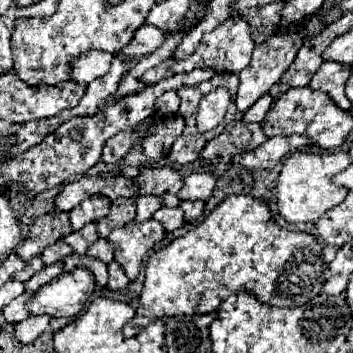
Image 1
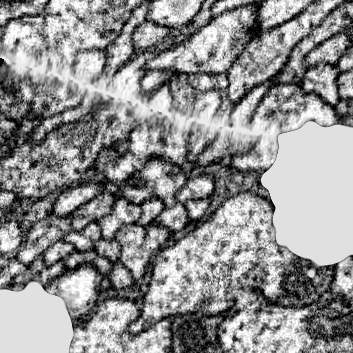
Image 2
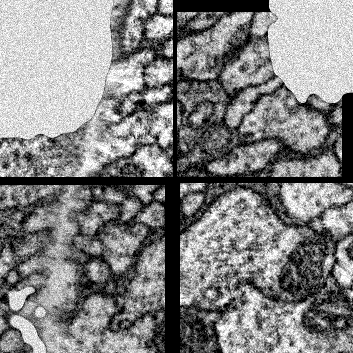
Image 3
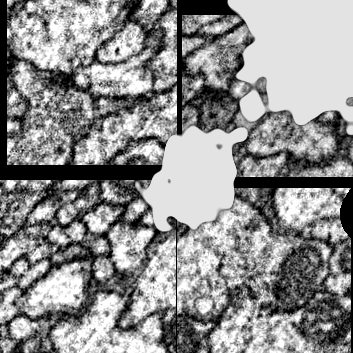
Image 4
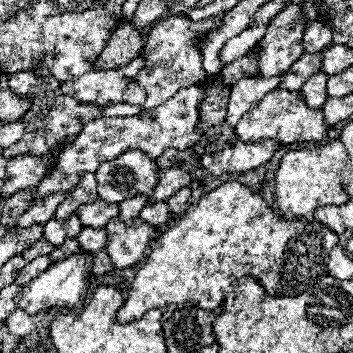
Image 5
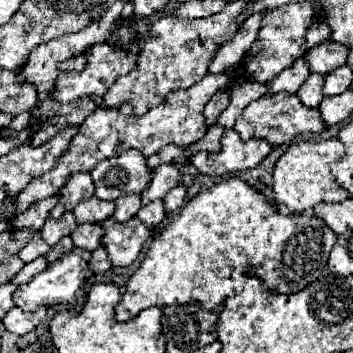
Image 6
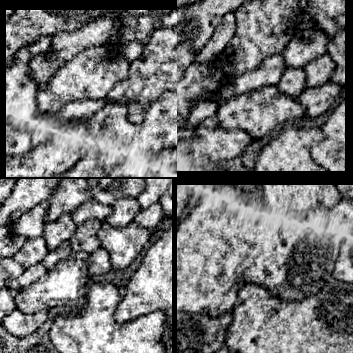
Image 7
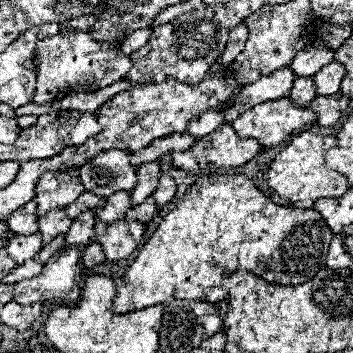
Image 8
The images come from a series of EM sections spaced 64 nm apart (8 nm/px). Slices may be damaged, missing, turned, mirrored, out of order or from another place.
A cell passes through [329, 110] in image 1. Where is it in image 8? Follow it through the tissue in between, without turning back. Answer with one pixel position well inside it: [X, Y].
[269, 123]

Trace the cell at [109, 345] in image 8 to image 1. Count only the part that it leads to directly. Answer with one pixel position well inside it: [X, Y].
[94, 348]

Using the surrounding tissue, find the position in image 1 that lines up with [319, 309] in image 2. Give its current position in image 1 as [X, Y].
[312, 307]

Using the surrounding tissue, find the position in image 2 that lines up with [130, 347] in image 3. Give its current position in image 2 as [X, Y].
[147, 348]

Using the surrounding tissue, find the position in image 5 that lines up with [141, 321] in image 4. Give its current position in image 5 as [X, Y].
[142, 318]

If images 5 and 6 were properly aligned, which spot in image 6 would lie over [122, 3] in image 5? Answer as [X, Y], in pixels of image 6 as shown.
[122, 3]

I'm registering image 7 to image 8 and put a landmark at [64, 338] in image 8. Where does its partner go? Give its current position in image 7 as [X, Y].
[66, 343]

